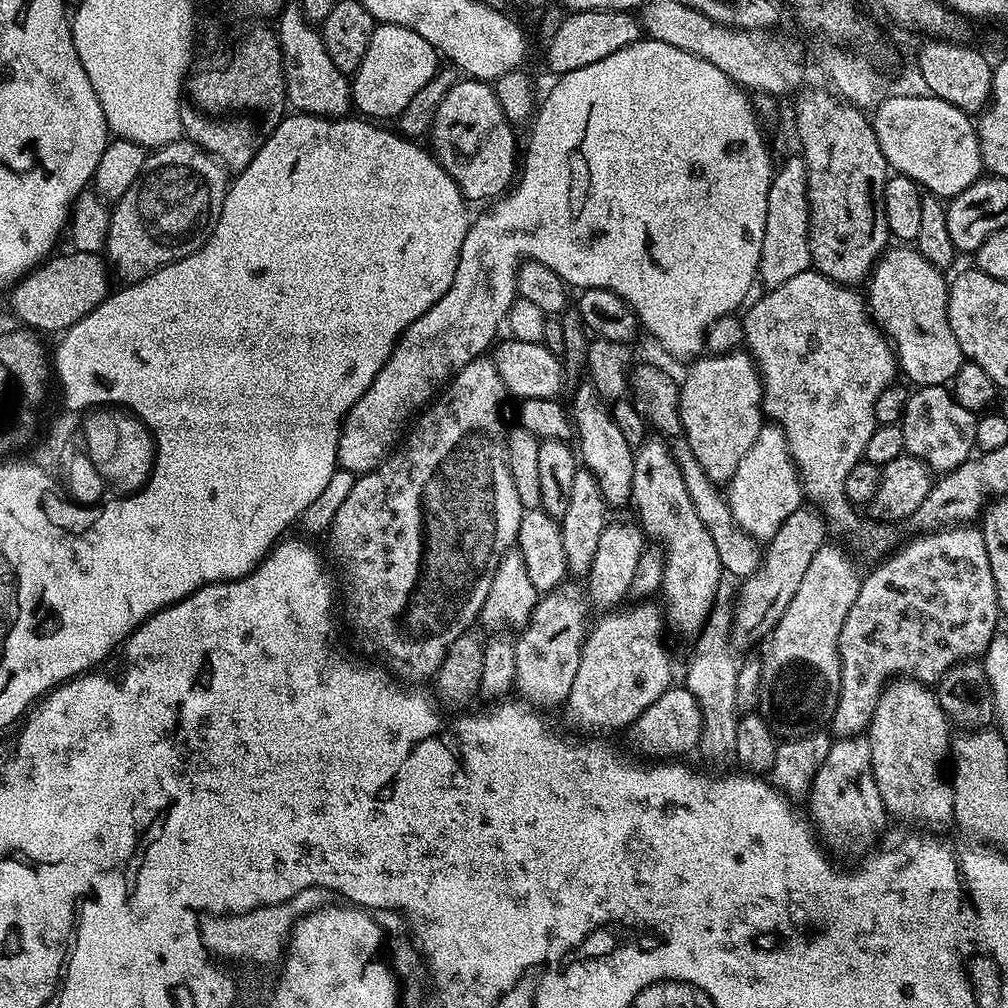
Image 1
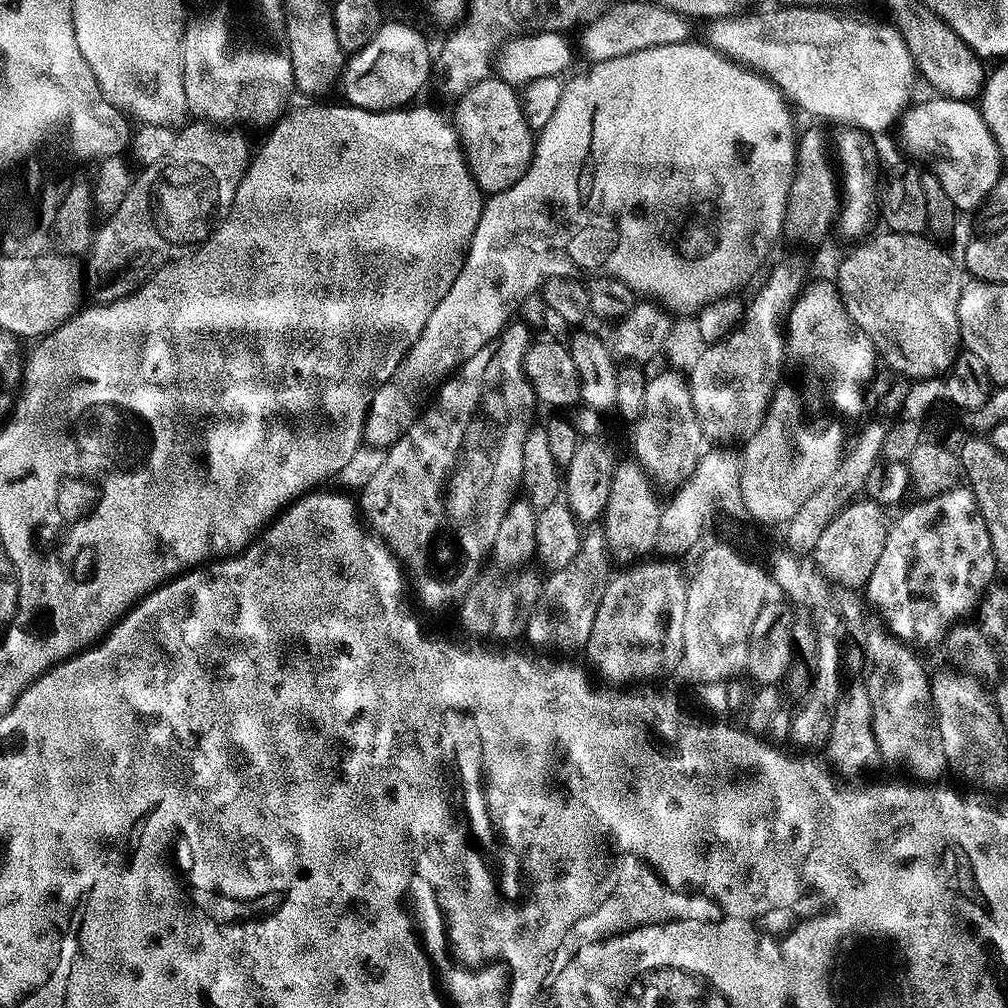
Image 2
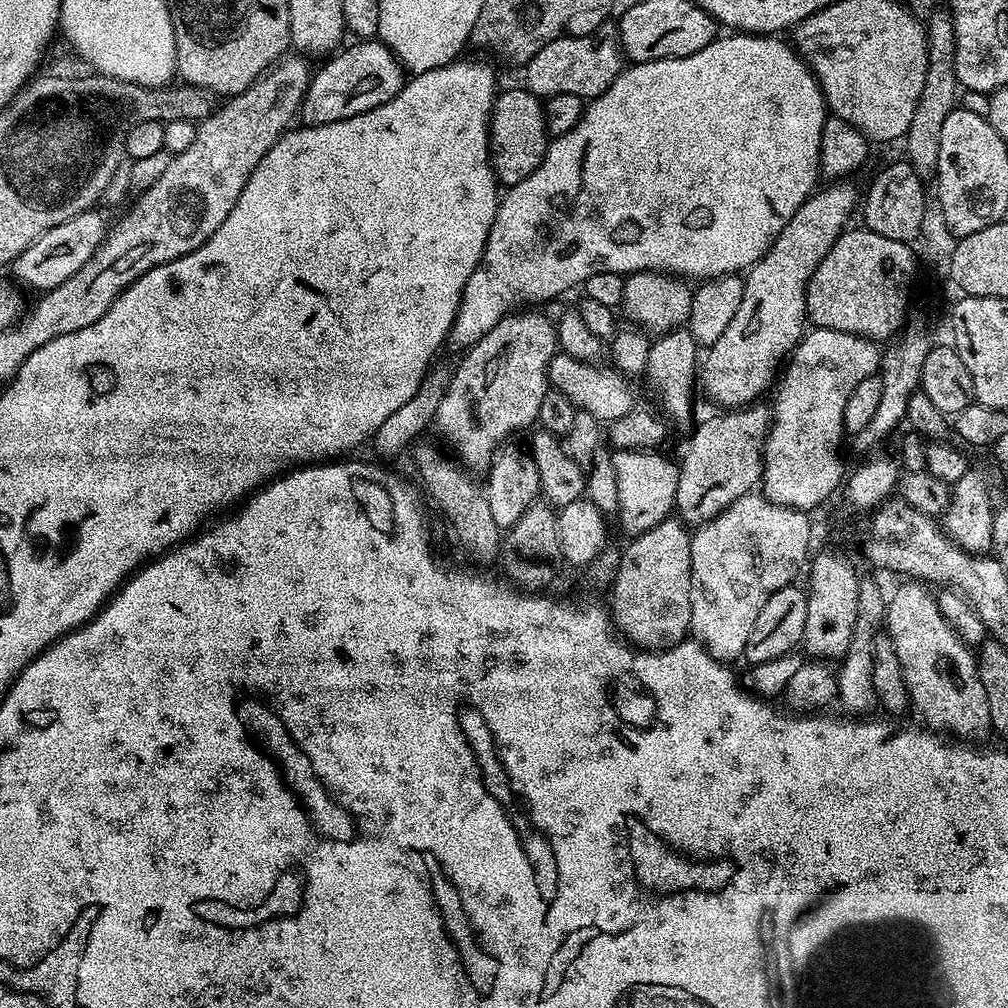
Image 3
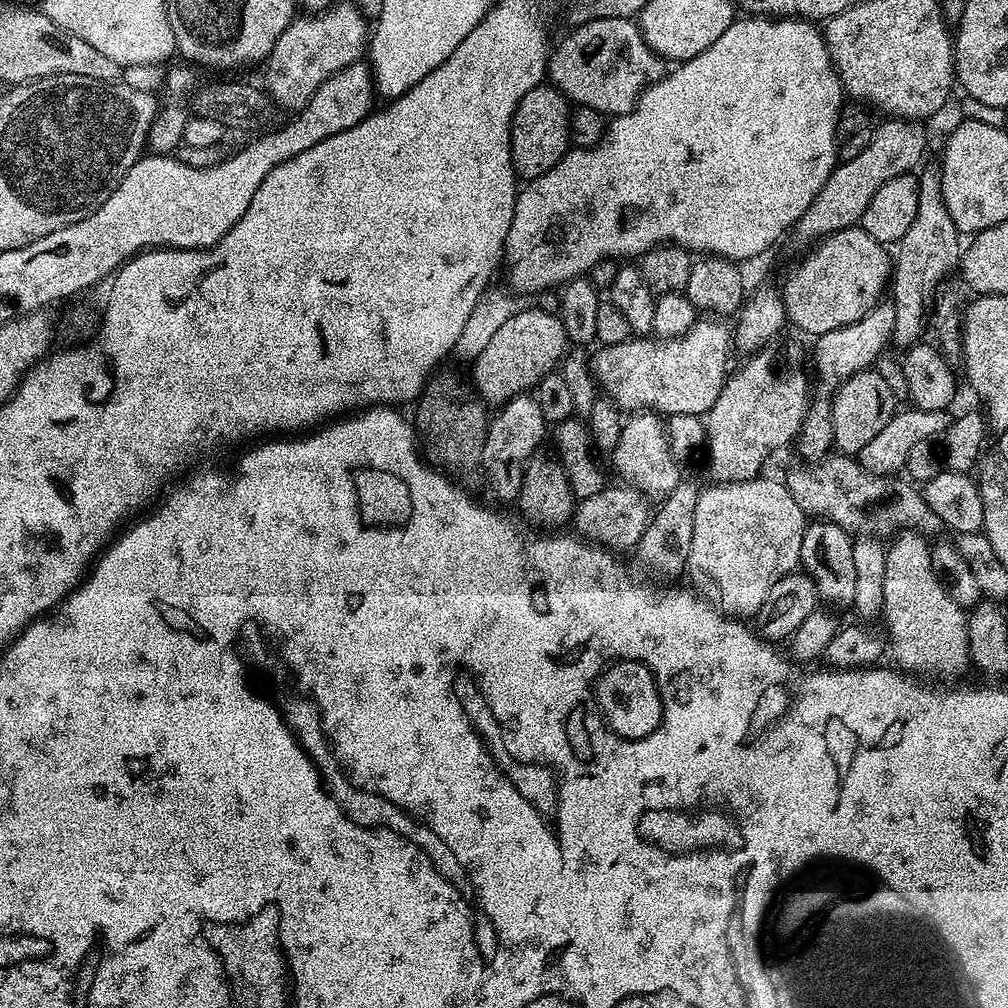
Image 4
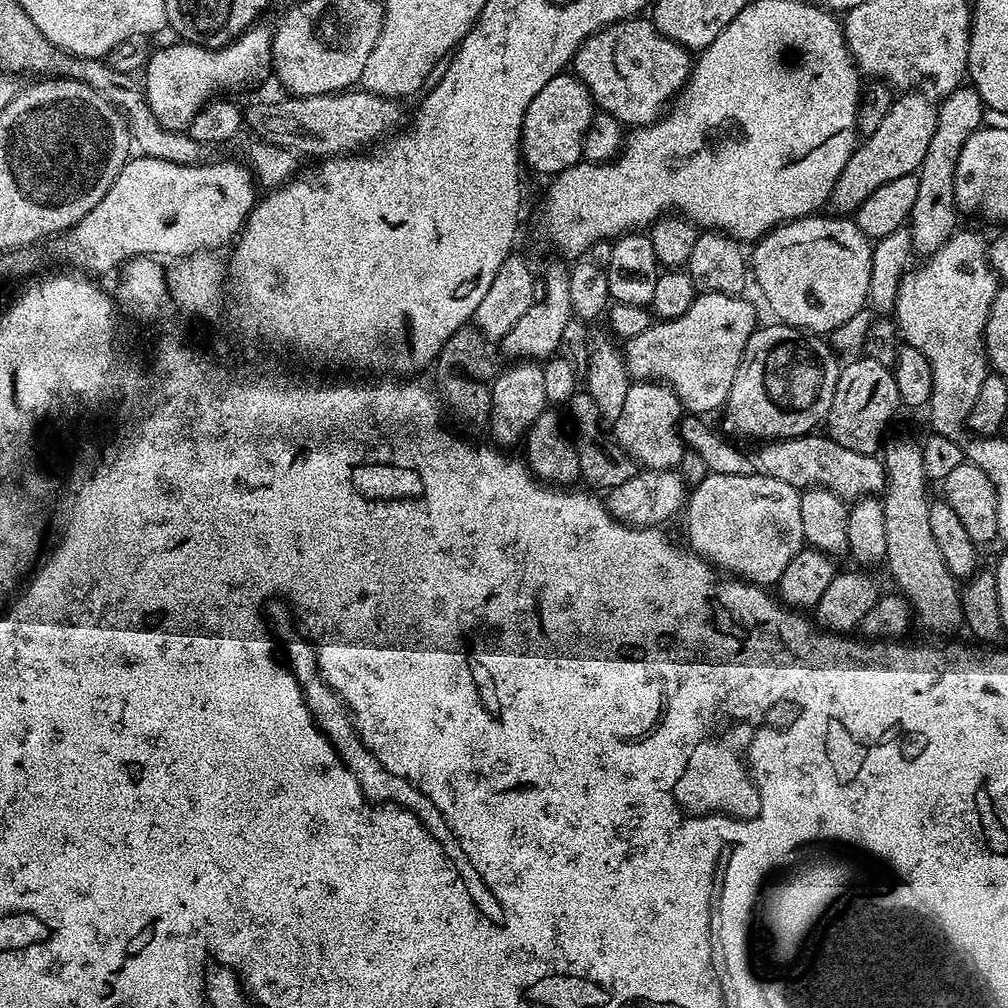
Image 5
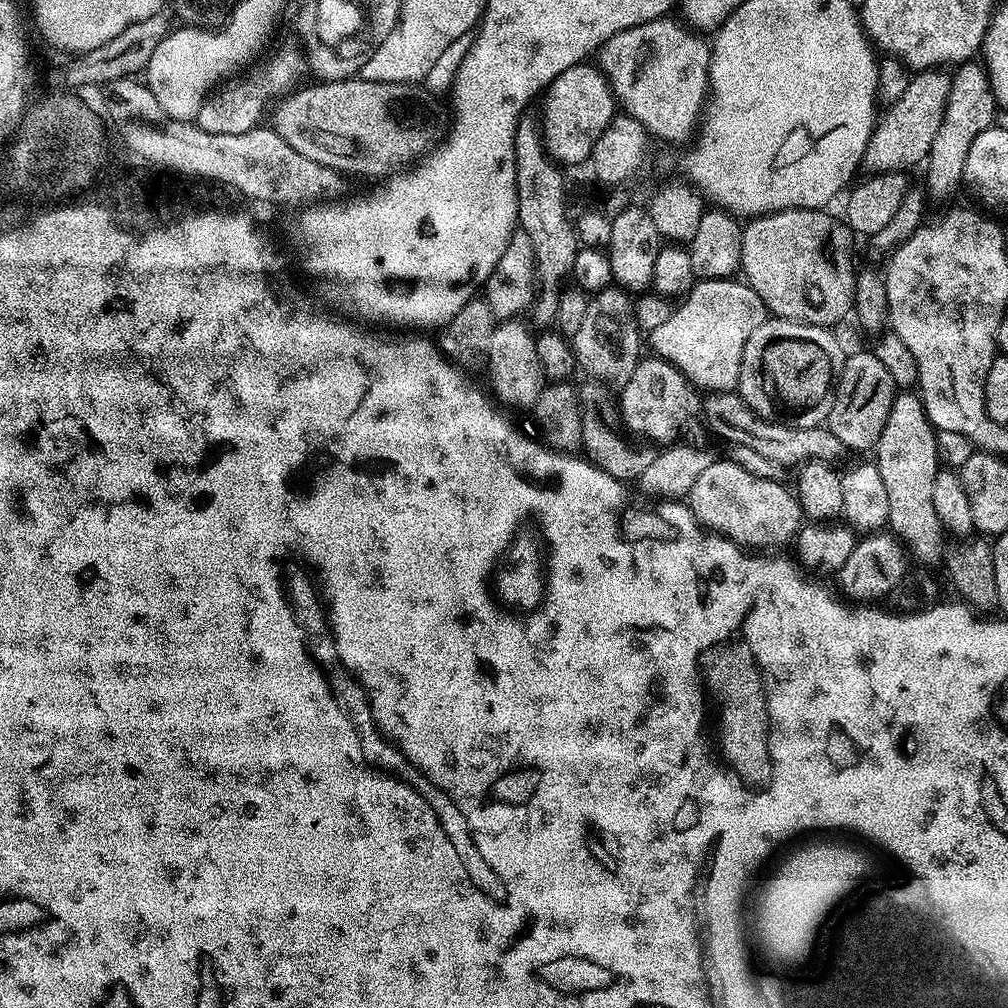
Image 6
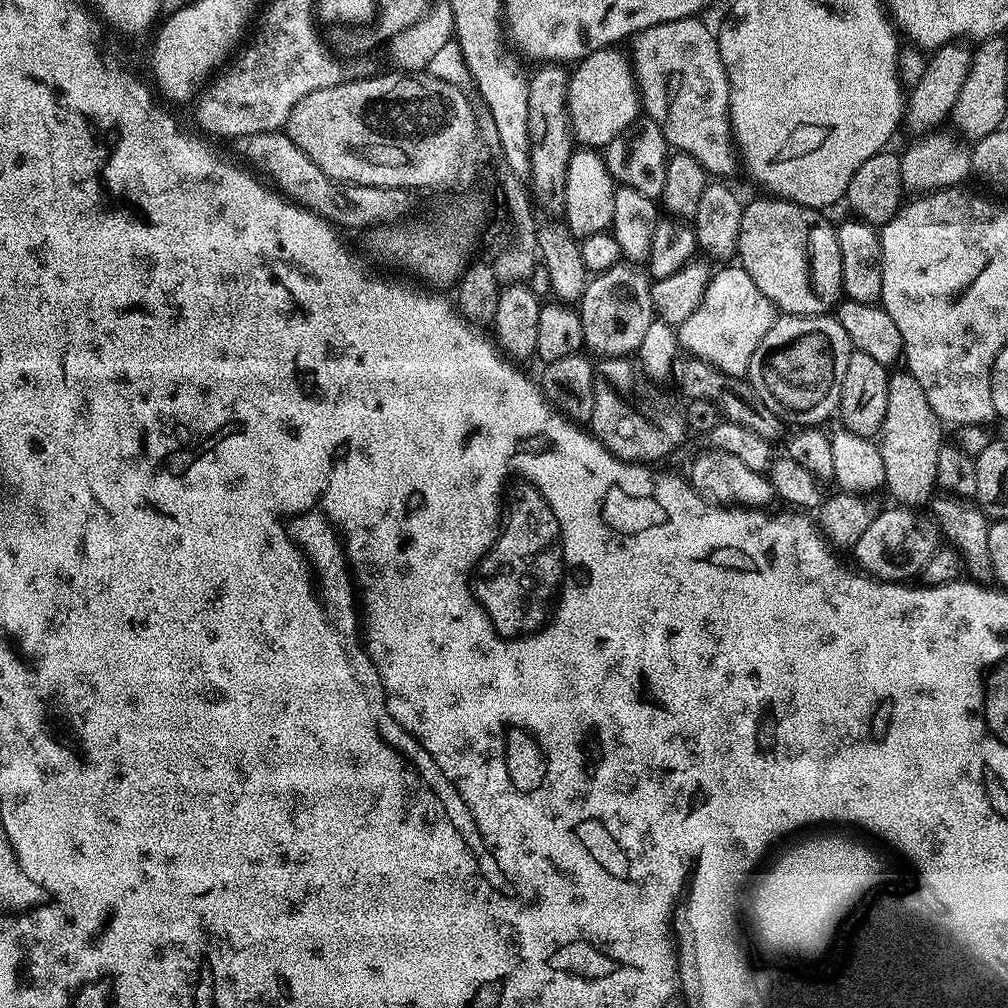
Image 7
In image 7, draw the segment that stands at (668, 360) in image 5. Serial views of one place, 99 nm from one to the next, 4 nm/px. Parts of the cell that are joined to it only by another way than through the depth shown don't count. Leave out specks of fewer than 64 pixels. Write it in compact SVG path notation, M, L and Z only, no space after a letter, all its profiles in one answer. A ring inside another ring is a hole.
M732 266L721 267L724 269L713 275L698 310L690 314L690 318L686 318L684 324L679 325L679 347L691 356L710 362L710 366L722 370L728 376L744 378L748 375L750 358L754 358L754 350L758 350L758 342L766 338L770 326L776 321L778 309L770 302L770 298L766 298L766 294L762 294L762 290L758 290L758 286L754 286L754 278L750 278L750 274L746 274L744 268L728 267Z

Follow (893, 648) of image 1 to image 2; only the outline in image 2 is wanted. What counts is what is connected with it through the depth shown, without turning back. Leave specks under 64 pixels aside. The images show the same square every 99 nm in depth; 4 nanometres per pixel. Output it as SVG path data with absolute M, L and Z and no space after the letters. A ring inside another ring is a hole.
M957 486L946 490L946 494L938 494L929 500L920 498L915 502L917 504L909 503L903 509L905 512L887 525L882 554L866 585L866 600L897 639L913 645L939 645L945 632L953 624L963 621L971 608L973 611L977 607L984 589L997 579L998 569L994 546L990 546L990 530L986 530L978 502L969 488Z

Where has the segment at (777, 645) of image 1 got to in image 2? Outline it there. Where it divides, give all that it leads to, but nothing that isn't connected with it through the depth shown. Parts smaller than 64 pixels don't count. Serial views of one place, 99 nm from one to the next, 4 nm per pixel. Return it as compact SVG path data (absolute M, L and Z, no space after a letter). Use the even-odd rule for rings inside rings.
M858 498L848 504L827 524L818 538L812 553L817 569L836 584L857 590L865 587L885 545L888 533L886 516L885 509L871 498Z

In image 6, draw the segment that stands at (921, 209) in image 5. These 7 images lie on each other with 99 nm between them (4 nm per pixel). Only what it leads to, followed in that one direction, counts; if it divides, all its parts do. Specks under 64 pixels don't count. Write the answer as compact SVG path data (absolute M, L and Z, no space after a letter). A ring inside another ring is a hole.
M965 62L951 73L951 78L946 114L942 114L942 126L938 126L938 134L934 134L934 146L930 146L930 154L926 161L926 192L929 197L948 196L956 187L961 187L966 154L970 154L970 142L974 142L974 138L978 138L982 130L997 123L998 105L988 77L988 69L983 63Z

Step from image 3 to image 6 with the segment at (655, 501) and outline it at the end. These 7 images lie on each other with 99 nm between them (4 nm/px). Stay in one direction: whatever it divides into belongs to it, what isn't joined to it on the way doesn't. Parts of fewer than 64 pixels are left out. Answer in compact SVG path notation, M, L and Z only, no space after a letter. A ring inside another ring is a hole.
M655 354L643 357L638 366L634 368L634 373L627 382L621 387L620 408L618 404L618 414L621 423L629 433L644 434L652 441L660 443L660 446L668 446L675 443L680 437L680 430L684 422L691 417L690 410L690 385L685 380L677 368L668 360L664 360Z

